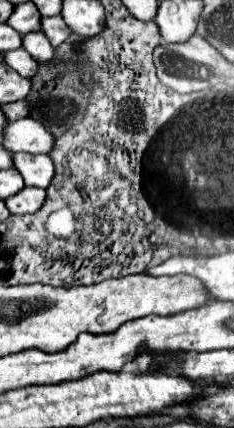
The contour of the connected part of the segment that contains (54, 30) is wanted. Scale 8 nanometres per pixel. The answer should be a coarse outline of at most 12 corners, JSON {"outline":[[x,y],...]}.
{"outline":[[61,16],[43,18],[41,26],[49,42],[57,48],[71,28]]}

